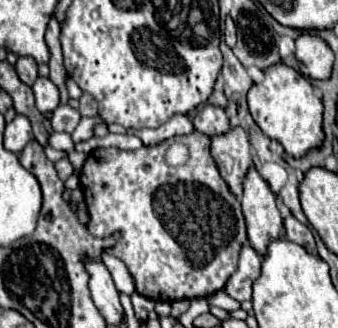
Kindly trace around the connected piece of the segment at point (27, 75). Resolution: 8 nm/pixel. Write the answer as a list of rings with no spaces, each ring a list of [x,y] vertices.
[[[20,57],[16,63],[16,73],[18,73],[20,81],[24,81],[26,85],[34,85],[34,79],[38,79],[36,61],[30,57]]]

